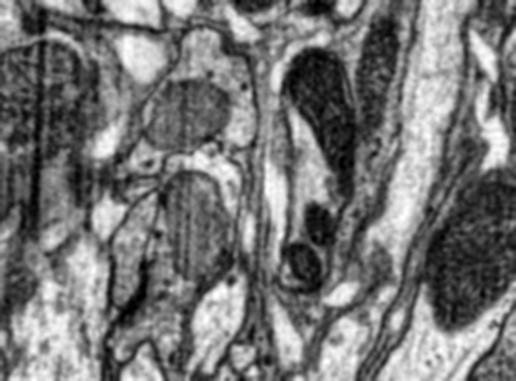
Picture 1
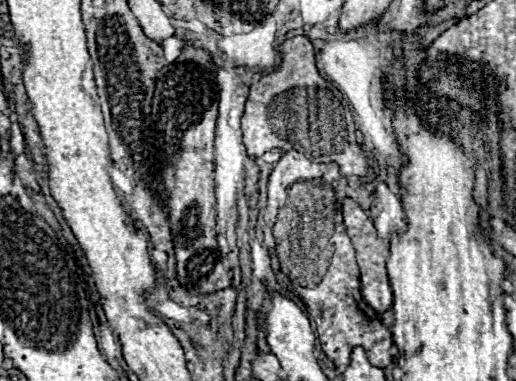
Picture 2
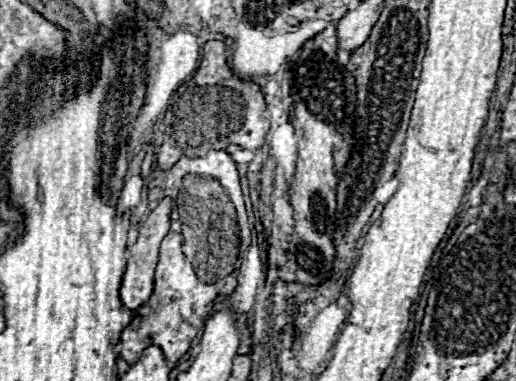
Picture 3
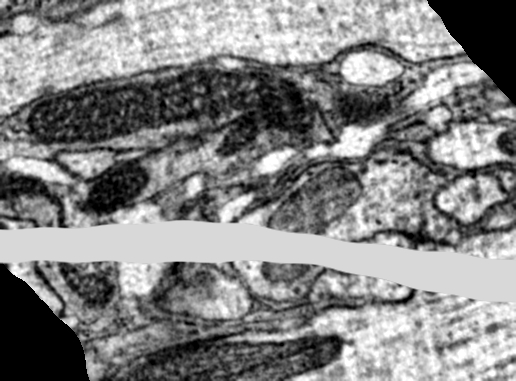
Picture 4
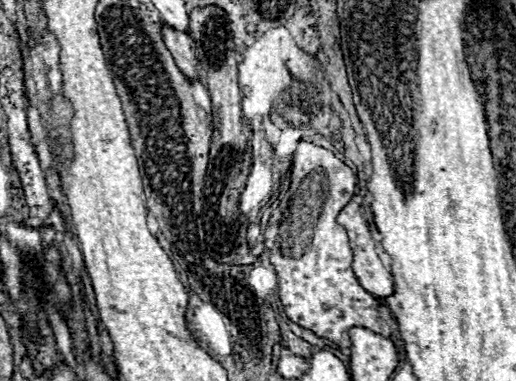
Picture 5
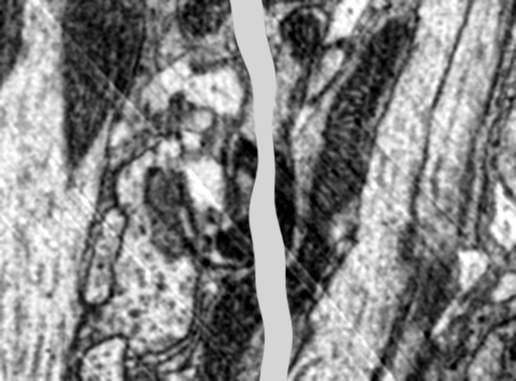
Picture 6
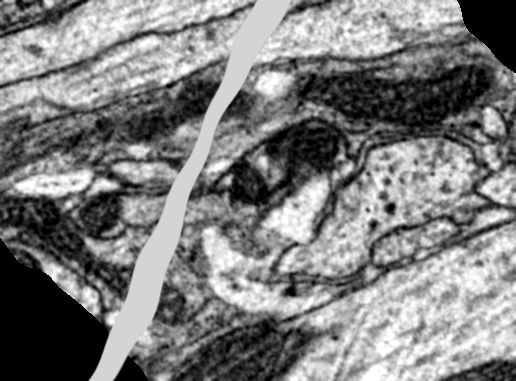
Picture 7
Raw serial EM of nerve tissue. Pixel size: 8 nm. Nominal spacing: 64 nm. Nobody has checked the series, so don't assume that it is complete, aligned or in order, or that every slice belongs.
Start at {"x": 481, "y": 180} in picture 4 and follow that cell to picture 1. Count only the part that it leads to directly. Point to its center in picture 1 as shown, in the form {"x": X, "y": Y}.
{"x": 142, "y": 379}

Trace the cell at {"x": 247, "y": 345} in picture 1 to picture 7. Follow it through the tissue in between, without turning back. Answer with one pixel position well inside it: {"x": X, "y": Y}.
{"x": 494, "y": 125}

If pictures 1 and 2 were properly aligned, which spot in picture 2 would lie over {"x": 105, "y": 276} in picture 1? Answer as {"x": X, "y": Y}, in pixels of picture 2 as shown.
{"x": 395, "y": 285}

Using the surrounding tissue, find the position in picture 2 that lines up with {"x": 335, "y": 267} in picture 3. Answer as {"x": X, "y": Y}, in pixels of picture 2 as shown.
{"x": 180, "y": 267}

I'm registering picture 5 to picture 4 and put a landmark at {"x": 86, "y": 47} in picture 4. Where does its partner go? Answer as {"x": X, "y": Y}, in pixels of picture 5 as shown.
{"x": 68, "y": 81}

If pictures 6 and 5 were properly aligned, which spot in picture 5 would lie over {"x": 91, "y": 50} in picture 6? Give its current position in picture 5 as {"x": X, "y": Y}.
{"x": 387, "y": 36}

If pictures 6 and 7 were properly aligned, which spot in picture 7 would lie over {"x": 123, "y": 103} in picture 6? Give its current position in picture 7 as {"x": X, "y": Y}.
{"x": 280, "y": 314}

